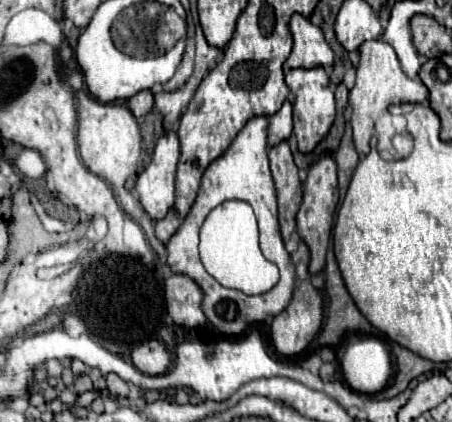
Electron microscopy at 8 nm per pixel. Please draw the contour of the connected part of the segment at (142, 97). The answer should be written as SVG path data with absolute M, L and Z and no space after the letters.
M139 91L137 95L133 95L129 99L129 109L135 117L141 117L141 115L147 115L153 107L153 93L151 91Z

